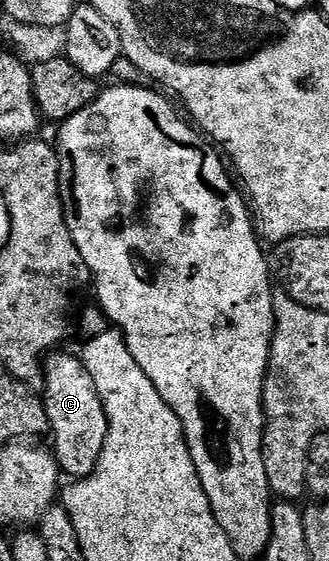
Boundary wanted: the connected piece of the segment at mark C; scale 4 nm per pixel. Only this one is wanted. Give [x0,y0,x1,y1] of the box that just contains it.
[44,350,108,478]

